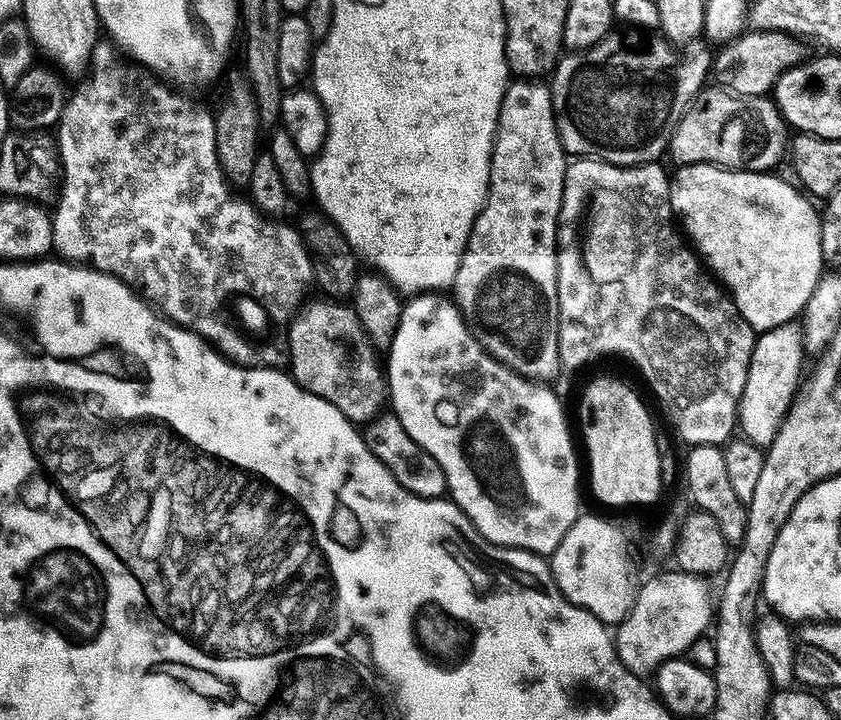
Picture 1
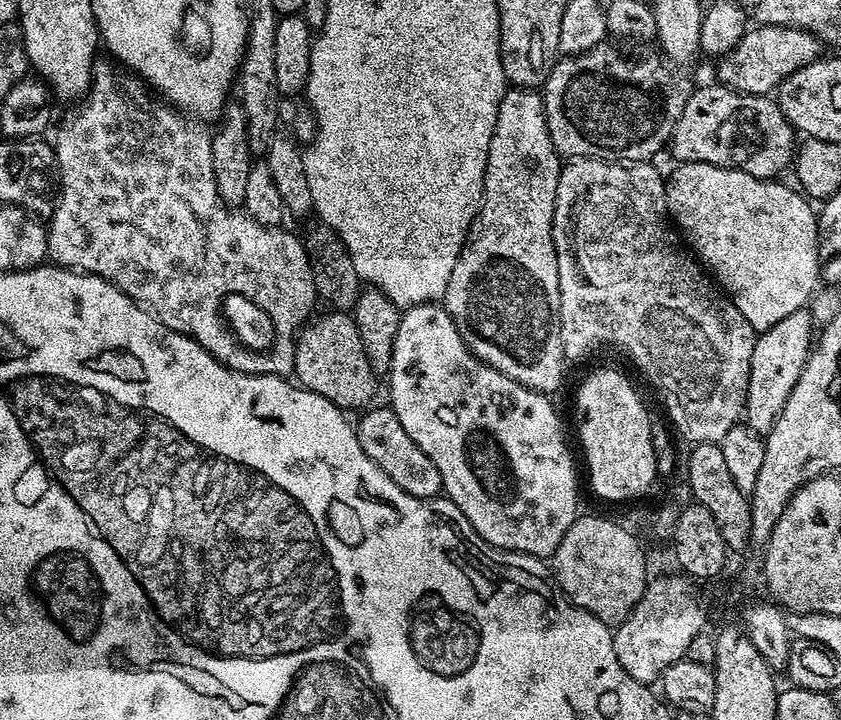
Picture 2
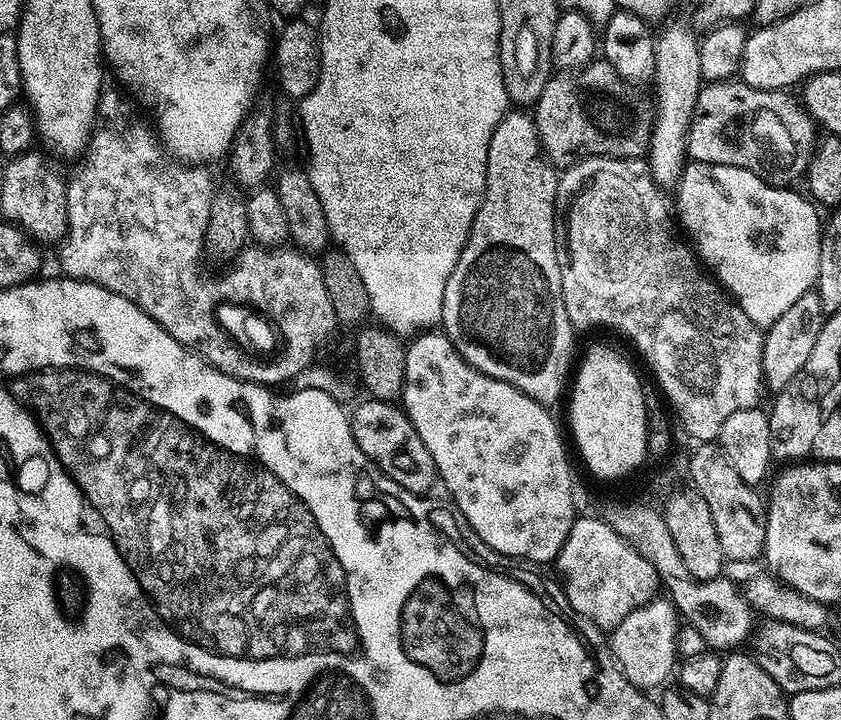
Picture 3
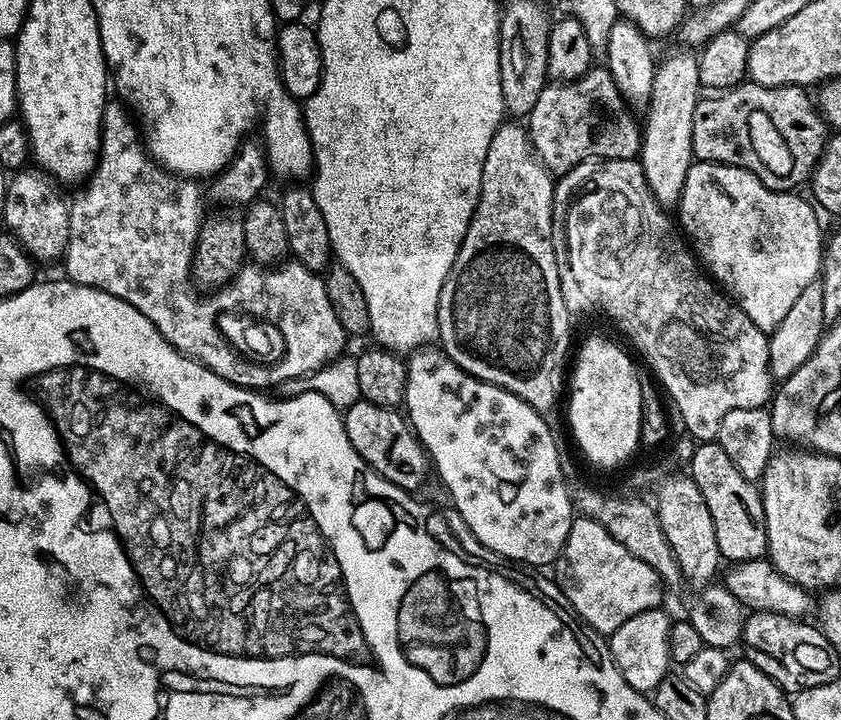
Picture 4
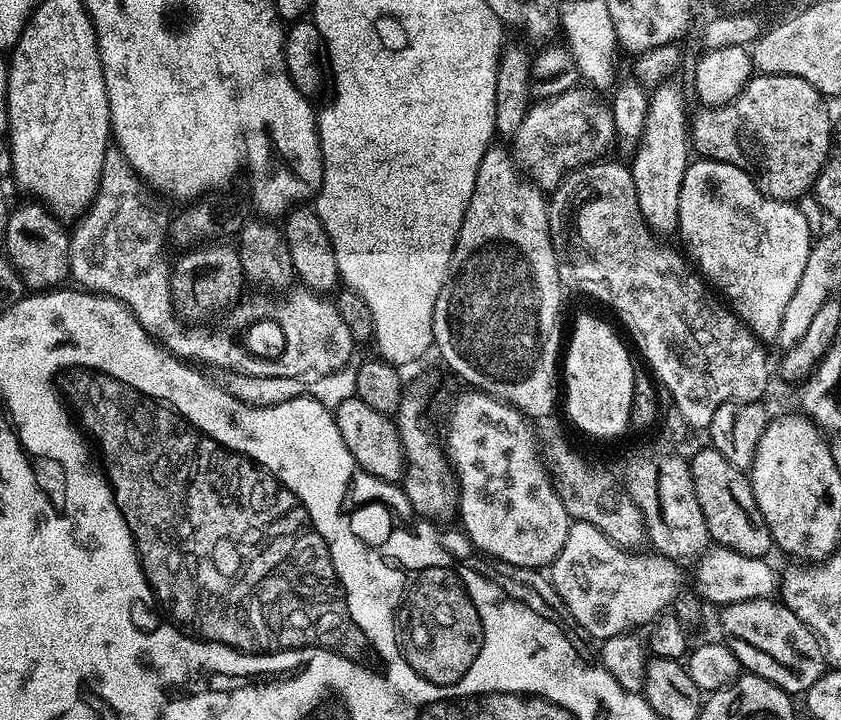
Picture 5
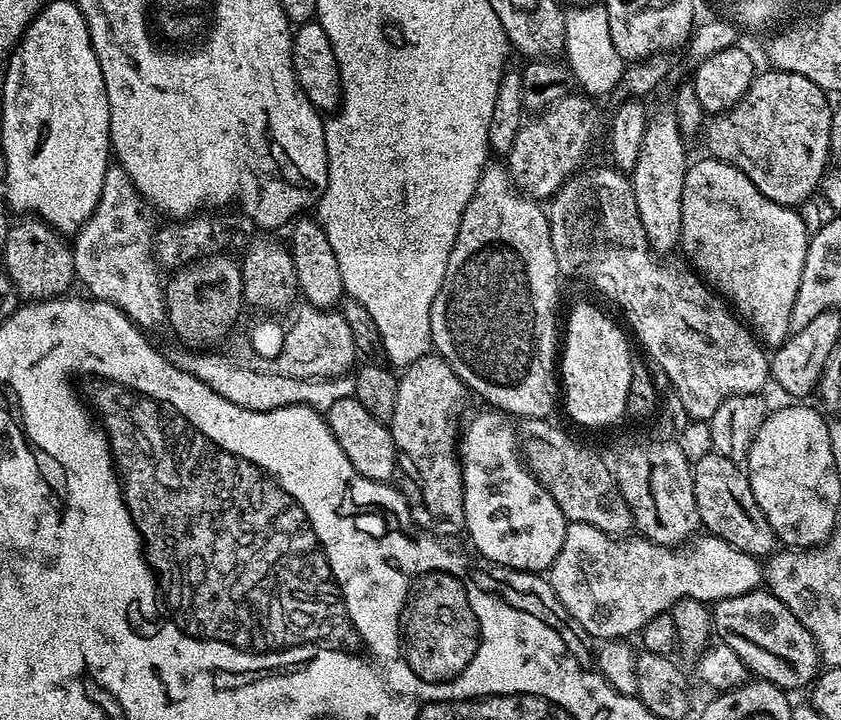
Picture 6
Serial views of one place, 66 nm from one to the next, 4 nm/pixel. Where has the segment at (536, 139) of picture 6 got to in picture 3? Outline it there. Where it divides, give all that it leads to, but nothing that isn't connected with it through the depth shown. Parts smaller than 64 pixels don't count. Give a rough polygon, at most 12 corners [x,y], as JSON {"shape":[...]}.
{"shape":[[603,58],[534,105],[556,166],[647,157],[656,101]]}

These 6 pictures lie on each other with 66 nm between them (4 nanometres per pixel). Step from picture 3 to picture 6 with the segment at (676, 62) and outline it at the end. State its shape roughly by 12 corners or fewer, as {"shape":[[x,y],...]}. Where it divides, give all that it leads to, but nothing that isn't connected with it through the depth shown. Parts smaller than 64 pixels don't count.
{"shape":[[675,111],[651,117],[630,179],[653,252],[677,251],[690,157]]}

